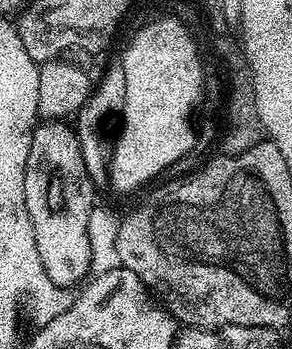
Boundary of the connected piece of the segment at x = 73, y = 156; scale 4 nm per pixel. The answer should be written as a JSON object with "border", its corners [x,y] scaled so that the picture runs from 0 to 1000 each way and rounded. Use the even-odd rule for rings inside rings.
{"border":[[[161,344],[123,358],[116,378],[106,381],[99,458],[86,470],[86,596],[113,642],[113,688],[127,688],[127,734],[140,734],[140,756],[178,822],[257,817],[267,822],[315,782],[305,630],[329,587],[325,559],[332,544],[315,533],[305,496],[291,487],[277,413],[267,410],[257,372],[216,344]]]}

